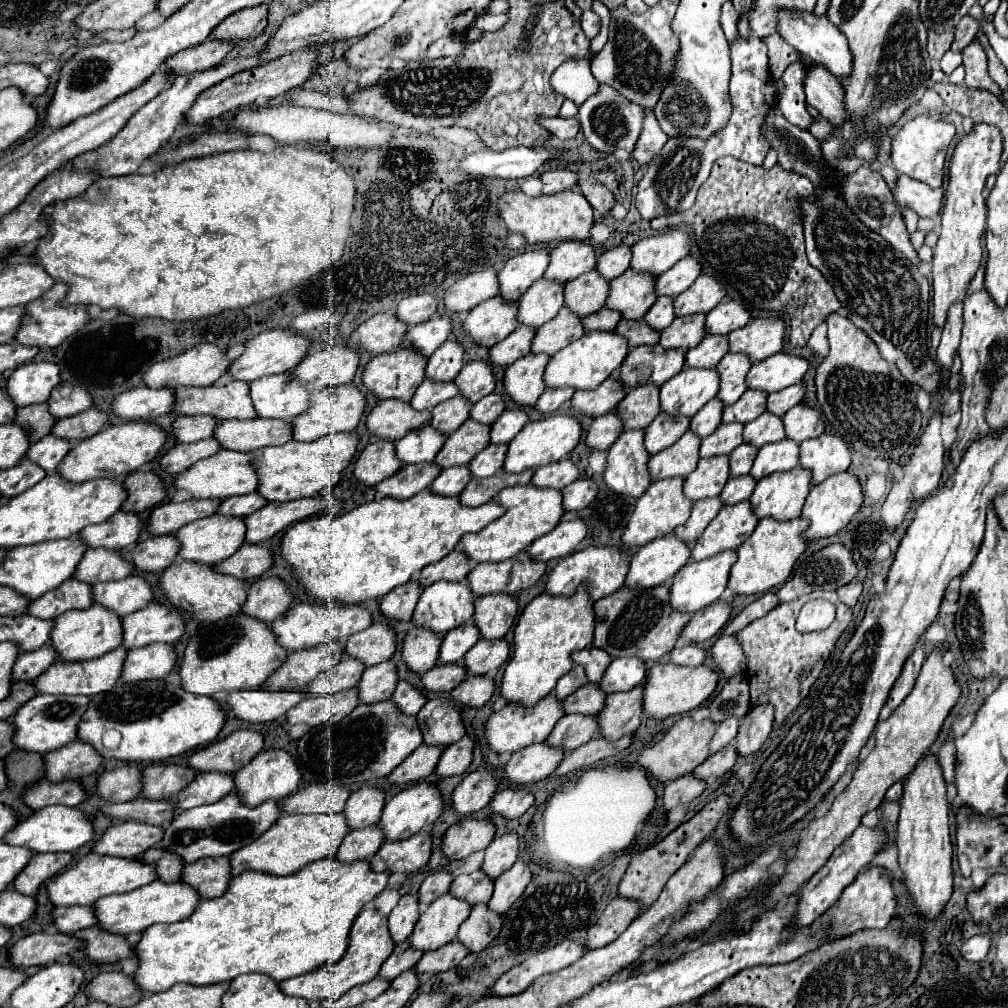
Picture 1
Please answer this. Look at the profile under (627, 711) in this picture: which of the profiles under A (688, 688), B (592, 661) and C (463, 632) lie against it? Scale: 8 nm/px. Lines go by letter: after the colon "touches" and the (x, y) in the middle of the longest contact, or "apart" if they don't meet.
A: touches (641, 700)
B: apart
C: apart

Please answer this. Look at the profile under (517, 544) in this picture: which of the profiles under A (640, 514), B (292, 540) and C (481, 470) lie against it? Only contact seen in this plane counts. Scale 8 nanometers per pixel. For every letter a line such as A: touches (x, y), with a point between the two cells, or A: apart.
A: apart
B: touches (487, 525)
C: apart

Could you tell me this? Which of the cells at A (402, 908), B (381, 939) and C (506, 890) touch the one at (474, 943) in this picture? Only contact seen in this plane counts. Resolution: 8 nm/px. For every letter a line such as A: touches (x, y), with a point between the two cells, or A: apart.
A: apart
B: apart
C: touches (492, 910)

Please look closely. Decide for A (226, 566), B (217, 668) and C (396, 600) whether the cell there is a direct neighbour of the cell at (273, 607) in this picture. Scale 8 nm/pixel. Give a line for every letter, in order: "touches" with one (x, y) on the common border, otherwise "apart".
A: touches (254, 580)
B: touches (254, 618)
C: apart

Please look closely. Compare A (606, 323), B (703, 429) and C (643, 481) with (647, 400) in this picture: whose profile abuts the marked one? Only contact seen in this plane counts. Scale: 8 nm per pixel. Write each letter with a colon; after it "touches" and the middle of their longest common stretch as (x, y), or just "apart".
A: apart
B: apart
C: touches (633, 429)

